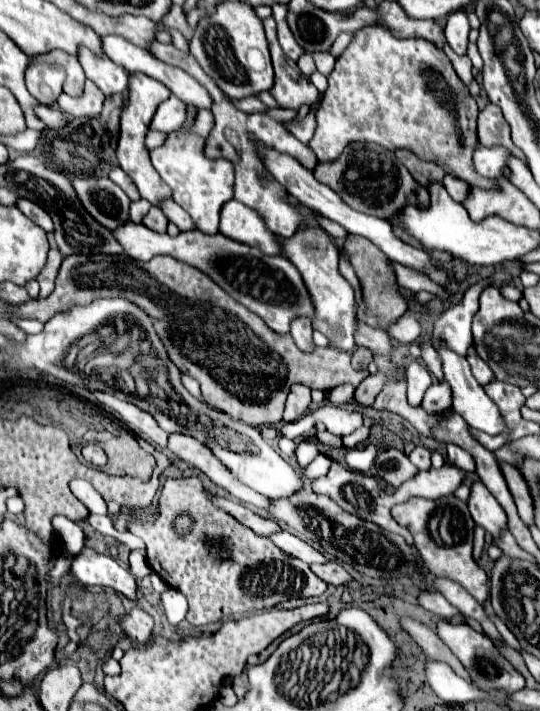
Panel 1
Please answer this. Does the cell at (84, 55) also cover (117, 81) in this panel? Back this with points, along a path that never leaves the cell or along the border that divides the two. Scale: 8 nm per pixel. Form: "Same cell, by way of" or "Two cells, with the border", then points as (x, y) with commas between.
Same cell, by way of (116, 86)

